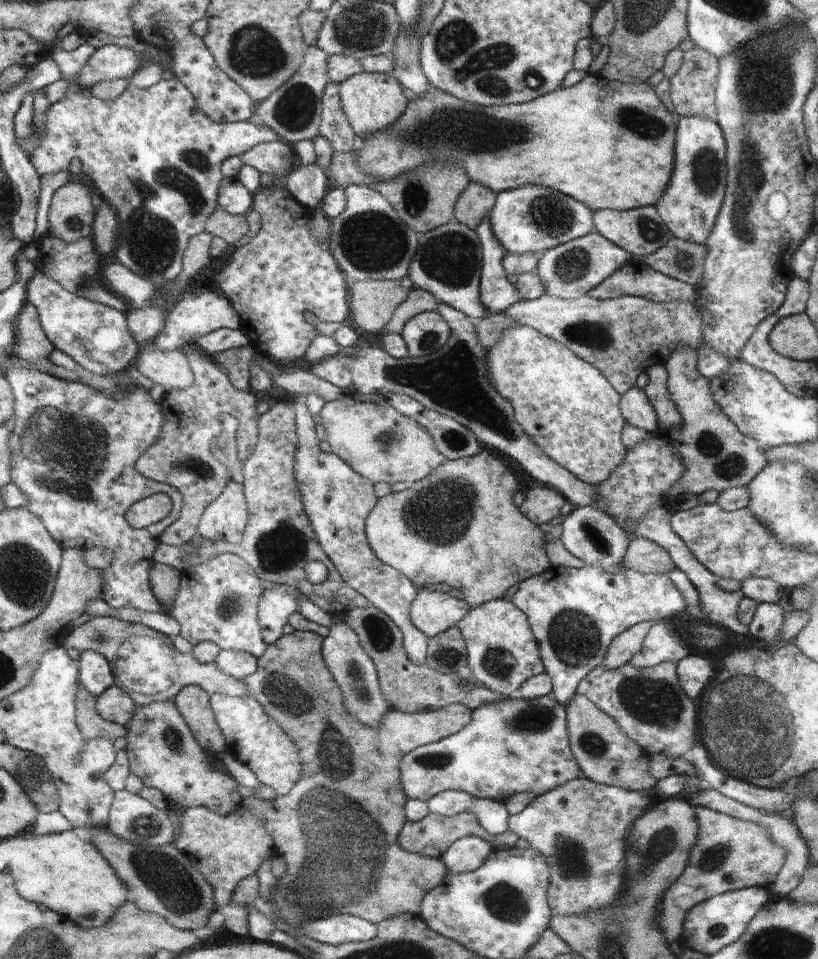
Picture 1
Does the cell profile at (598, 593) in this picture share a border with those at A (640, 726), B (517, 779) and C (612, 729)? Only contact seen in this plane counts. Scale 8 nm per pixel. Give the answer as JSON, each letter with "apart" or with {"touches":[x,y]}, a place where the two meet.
{"A":{"touches":[585,675]},"B":{"touches":[556,700]},"C":{"touches":[570,699]}}

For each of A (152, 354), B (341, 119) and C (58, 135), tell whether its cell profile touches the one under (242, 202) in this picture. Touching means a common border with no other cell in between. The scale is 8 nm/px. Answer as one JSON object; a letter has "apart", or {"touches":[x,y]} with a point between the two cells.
{"A":"apart","B":"apart","C":{"touches":[218,191]}}

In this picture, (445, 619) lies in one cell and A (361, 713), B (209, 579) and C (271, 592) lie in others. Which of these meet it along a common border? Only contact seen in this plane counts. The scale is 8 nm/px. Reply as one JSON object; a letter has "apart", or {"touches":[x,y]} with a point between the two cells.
{"A":"apart","B":"apart","C":"apart"}

